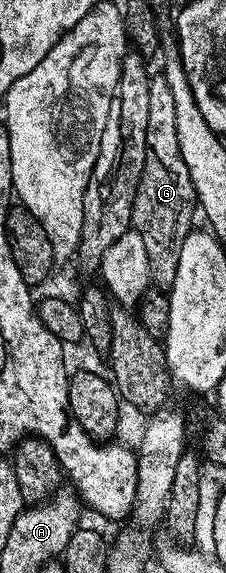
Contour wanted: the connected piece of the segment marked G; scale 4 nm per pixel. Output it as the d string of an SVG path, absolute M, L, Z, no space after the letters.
M154 76L148 84L146 159L132 208L132 226L140 240L144 240L148 268L154 266L150 280L152 283L158 278L153 284L155 287L159 282L173 284L170 278L176 277L181 244L195 225L194 210L196 214L192 176L188 176L188 164L184 164L184 156L180 156L180 136L176 136L176 99L172 97L172 88L168 88L165 76Z

